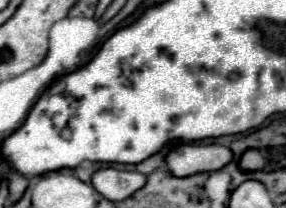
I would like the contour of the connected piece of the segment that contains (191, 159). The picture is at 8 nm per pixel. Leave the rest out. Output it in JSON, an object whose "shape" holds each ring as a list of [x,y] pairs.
{"shape":[[[185,144],[185,152],[169,152],[165,164],[173,176],[191,176],[219,170],[229,164],[231,158],[231,150],[219,144]]]}

